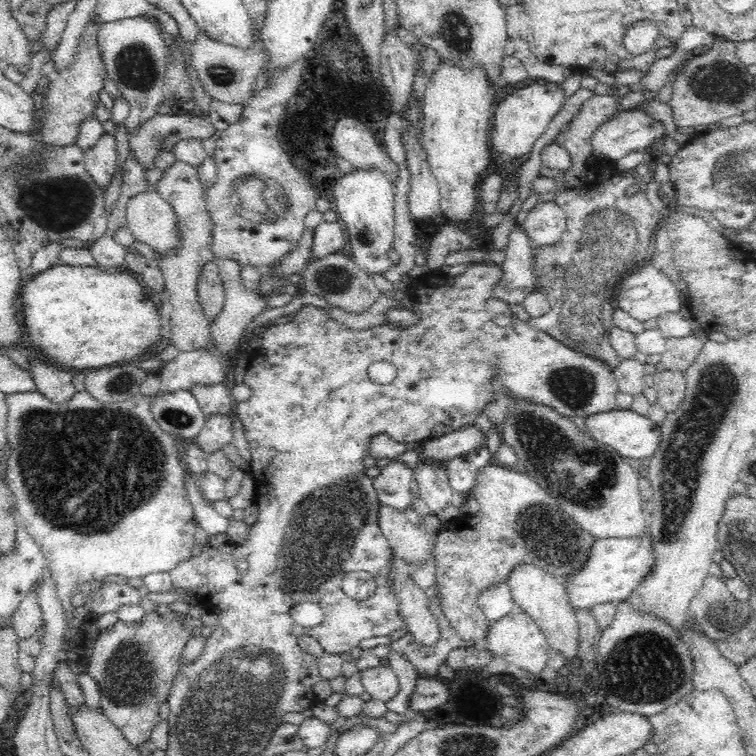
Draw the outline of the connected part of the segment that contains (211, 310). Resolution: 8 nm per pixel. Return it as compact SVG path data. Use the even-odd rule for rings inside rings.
M212 260L201 268L196 285L199 303L208 320L213 321L225 301L224 287L218 265Z

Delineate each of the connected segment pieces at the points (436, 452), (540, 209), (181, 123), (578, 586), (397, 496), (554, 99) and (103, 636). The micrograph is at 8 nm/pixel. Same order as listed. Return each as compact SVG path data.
M470 425L455 429L449 434L433 435L420 446L420 458L423 461L445 463L456 456L460 456L472 449L486 445L484 433L477 425Z
M537 201L522 224L533 248L560 242L566 226L566 213L554 201Z
M160 114L136 127L128 137L128 150L146 170L152 168L158 150L170 150L180 140L197 138L204 140L218 129L210 119L188 114Z
M649 530L632 539L596 539L590 548L590 556L584 568L564 581L571 608L578 611L580 608L593 608L607 602L618 604L627 599L652 572L656 562L653 552Z
M397 457L383 466L380 474L373 478L373 487L379 502L394 508L397 512L406 512L406 508L412 506L412 476L414 469L400 462Z
M538 80L532 86L515 90L500 102L493 112L489 141L494 151L510 158L525 159L532 151L533 144L546 130L554 115L566 100L562 85Z
M146 613L139 623L118 621L100 632L93 648L87 674L96 680L101 694L100 711L115 724L133 746L146 742L160 717L160 704L167 701L172 682L182 664L185 645L195 631L182 623L180 613Z

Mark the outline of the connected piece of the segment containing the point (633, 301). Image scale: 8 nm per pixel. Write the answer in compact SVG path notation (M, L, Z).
M645 262L638 270L632 270L624 276L618 285L614 301L617 308L627 312L632 318L640 322L658 318L660 315L679 313L686 310L685 300L681 297L676 284L672 283L662 270L654 268L650 262Z

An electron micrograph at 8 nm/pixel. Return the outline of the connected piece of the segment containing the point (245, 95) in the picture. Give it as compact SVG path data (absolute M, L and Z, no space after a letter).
M254 31L255 42L250 49L240 49L210 39L200 32L198 39L191 45L192 66L198 75L200 86L214 100L230 105L248 105L256 94L256 78L266 64L264 44L259 38L260 31Z

